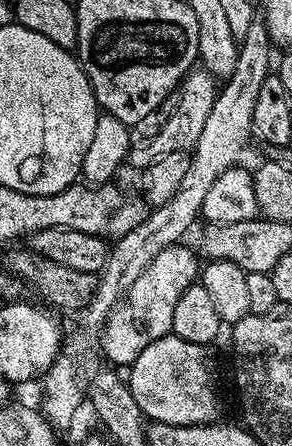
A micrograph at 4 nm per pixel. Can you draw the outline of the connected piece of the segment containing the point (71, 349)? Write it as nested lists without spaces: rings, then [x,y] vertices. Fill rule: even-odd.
[[[256,22],[249,26],[249,31],[247,31],[243,40],[238,41],[238,46],[237,66],[234,67],[231,77],[226,79],[224,84],[227,85],[222,85],[219,88],[217,98],[213,102],[213,110],[209,110],[209,119],[205,122],[205,130],[201,130],[201,138],[197,138],[195,147],[190,153],[189,170],[185,170],[185,178],[181,182],[177,194],[173,194],[173,198],[169,198],[169,202],[165,202],[158,205],[154,210],[148,211],[147,217],[137,227],[129,230],[129,234],[118,237],[110,245],[107,254],[107,264],[103,267],[99,276],[99,285],[93,294],[93,298],[87,303],[87,307],[78,313],[79,325],[76,326],[73,336],[68,335],[64,339],[63,347],[60,348],[53,366],[47,371],[46,376],[42,377],[43,400],[41,411],[43,417],[56,430],[69,427],[74,422],[75,415],[79,412],[79,407],[84,407],[87,395],[87,382],[97,368],[95,355],[98,357],[101,352],[103,327],[111,311],[119,305],[123,295],[129,290],[129,286],[133,286],[133,282],[137,282],[137,278],[141,278],[141,274],[145,274],[149,262],[153,262],[153,258],[157,258],[157,254],[161,254],[161,250],[178,244],[184,239],[183,235],[194,226],[195,219],[197,221],[200,219],[203,203],[205,202],[205,194],[209,194],[209,189],[212,188],[213,182],[217,182],[217,178],[221,178],[221,174],[225,174],[225,170],[250,165],[250,144],[251,140],[253,141],[253,133],[251,131],[253,126],[253,106],[257,103],[257,94],[261,91],[261,85],[265,83],[265,78],[272,75],[273,72],[273,60],[271,64],[273,45],[267,33],[267,27],[262,22]]]

